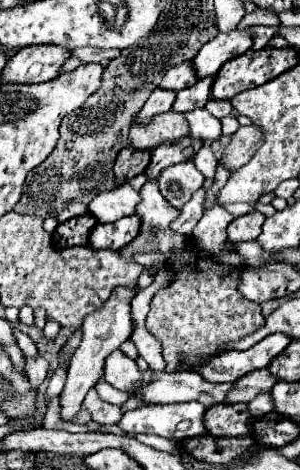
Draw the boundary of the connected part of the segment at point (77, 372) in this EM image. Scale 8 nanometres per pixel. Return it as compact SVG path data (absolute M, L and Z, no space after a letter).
M116 287L114 295L104 303L104 307L100 311L94 311L92 315L88 315L84 319L82 343L76 349L76 353L72 355L72 359L70 359L68 379L66 379L64 391L60 395L60 413L62 413L64 421L70 421L80 411L84 395L102 377L104 359L130 337L130 333L132 333L132 321L130 321L130 299L132 299L132 295L134 295L134 289Z

